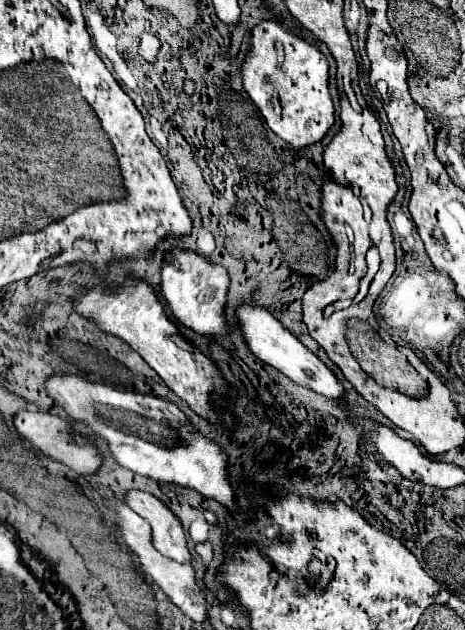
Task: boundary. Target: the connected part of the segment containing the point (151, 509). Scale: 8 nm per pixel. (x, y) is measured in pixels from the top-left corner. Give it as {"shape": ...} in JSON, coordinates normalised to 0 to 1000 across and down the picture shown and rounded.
{"shape":[[[271,779],[267,798],[314,824],[327,837],[327,865],[357,884],[400,894],[409,890],[409,878],[400,871],[400,852],[378,817],[331,786],[310,779]]]}

